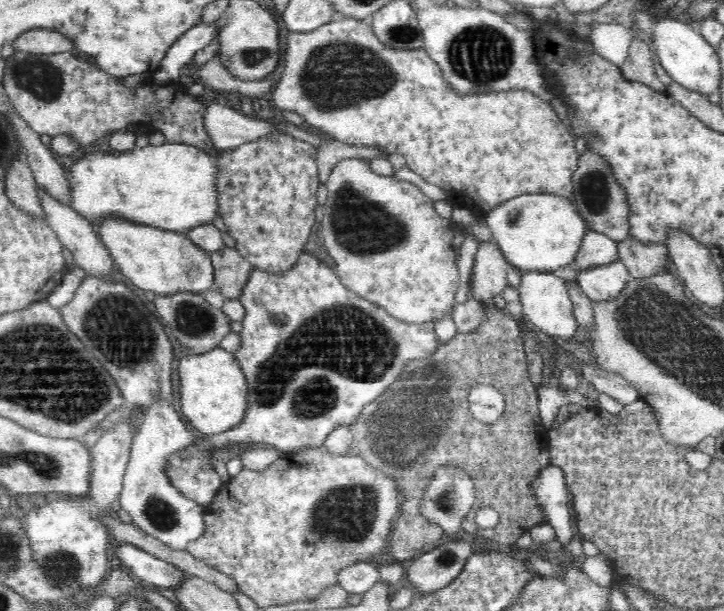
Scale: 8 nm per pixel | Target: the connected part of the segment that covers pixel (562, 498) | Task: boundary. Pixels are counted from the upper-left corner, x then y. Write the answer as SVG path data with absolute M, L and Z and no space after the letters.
M548 465L531 484L537 502L546 516L546 523L551 525L556 539L562 544L561 549L573 539L570 526L570 500L566 486L564 471L554 465Z

